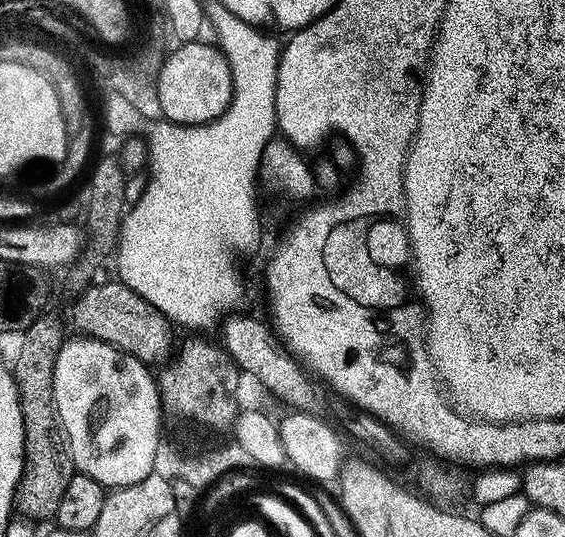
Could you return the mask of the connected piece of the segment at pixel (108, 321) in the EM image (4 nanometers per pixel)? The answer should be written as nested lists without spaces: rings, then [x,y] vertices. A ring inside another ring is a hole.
[[[110,281],[100,287],[91,286],[72,303],[75,304],[71,307],[70,326],[75,326],[83,335],[92,335],[92,340],[126,351],[132,359],[139,359],[144,365],[166,353],[168,319],[124,283]]]

